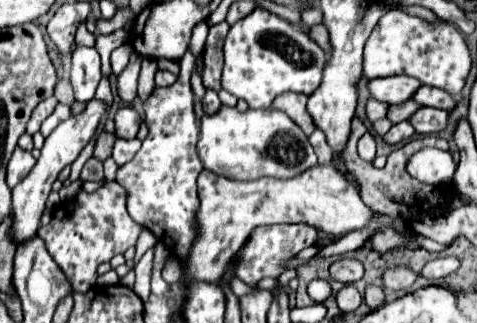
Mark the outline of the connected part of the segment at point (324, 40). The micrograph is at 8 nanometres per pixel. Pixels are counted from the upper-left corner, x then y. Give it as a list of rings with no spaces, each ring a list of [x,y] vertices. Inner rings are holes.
[[[320,24],[320,28],[315,31],[315,36],[313,38],[315,42],[327,53],[330,54],[332,49],[329,43],[329,34],[326,27],[323,24]]]

